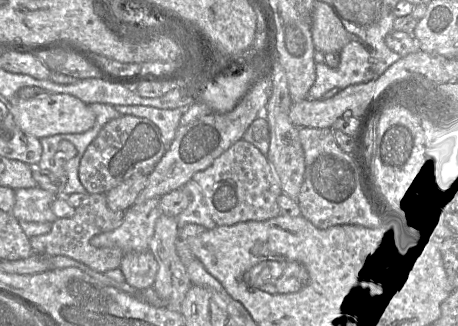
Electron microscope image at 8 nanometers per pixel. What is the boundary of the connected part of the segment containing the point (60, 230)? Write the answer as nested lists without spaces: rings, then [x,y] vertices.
[[[90,194],[76,208],[76,213],[72,218],[58,218],[53,222],[49,233],[30,238],[33,253],[40,256],[67,256],[101,273],[120,268],[124,255],[121,249],[97,248],[91,244],[91,240],[99,234],[118,228],[124,219],[124,215],[124,211],[113,211],[108,207],[106,194]]]

